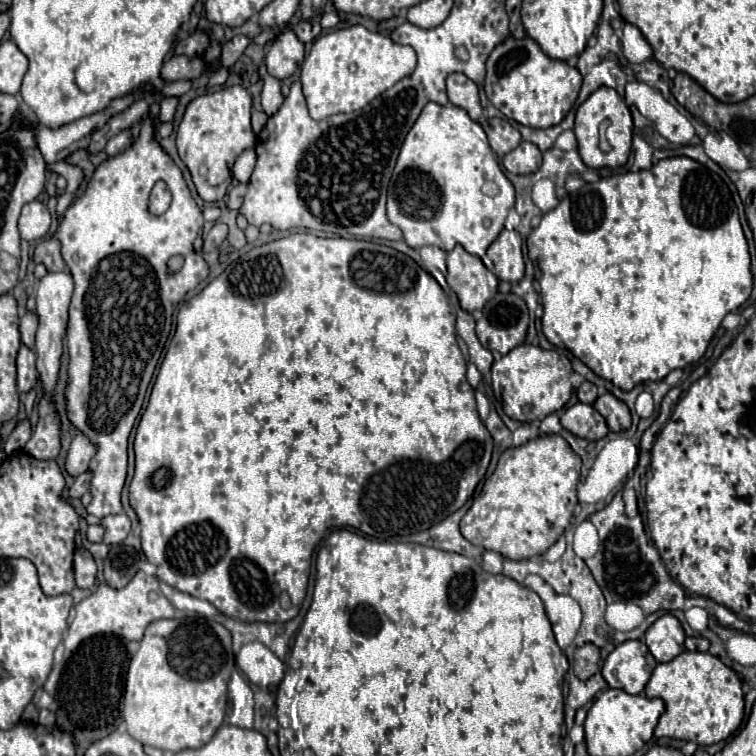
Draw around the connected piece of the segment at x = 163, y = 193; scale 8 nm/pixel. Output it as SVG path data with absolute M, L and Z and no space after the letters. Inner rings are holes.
M157 183L151 191L151 201L149 201L149 211L155 215L161 215L167 211L167 207L171 205L171 193L167 189L165 183Z

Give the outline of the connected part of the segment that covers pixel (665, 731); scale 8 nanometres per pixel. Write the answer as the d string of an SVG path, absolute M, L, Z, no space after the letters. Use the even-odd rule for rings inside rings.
M683 651L675 659L659 663L645 687L645 695L659 697L665 701L665 713L657 723L655 737L671 737L683 741L695 739L697 745L713 745L735 733L743 721L743 689L739 675L731 667L727 667L719 657L713 657L703 651Z

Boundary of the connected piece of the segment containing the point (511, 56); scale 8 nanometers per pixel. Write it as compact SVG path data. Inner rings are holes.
M509 37L505 43L495 47L487 59L487 77L485 93L489 101L507 117L525 127L547 129L559 125L569 109L575 105L581 89L581 75L575 67L569 67L565 61L555 61L547 57L541 47L525 37Z

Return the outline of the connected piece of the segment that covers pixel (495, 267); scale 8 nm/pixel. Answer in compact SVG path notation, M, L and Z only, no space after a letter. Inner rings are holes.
M503 229L482 260L487 269L495 273L501 281L519 283L525 273L521 235L517 231Z

